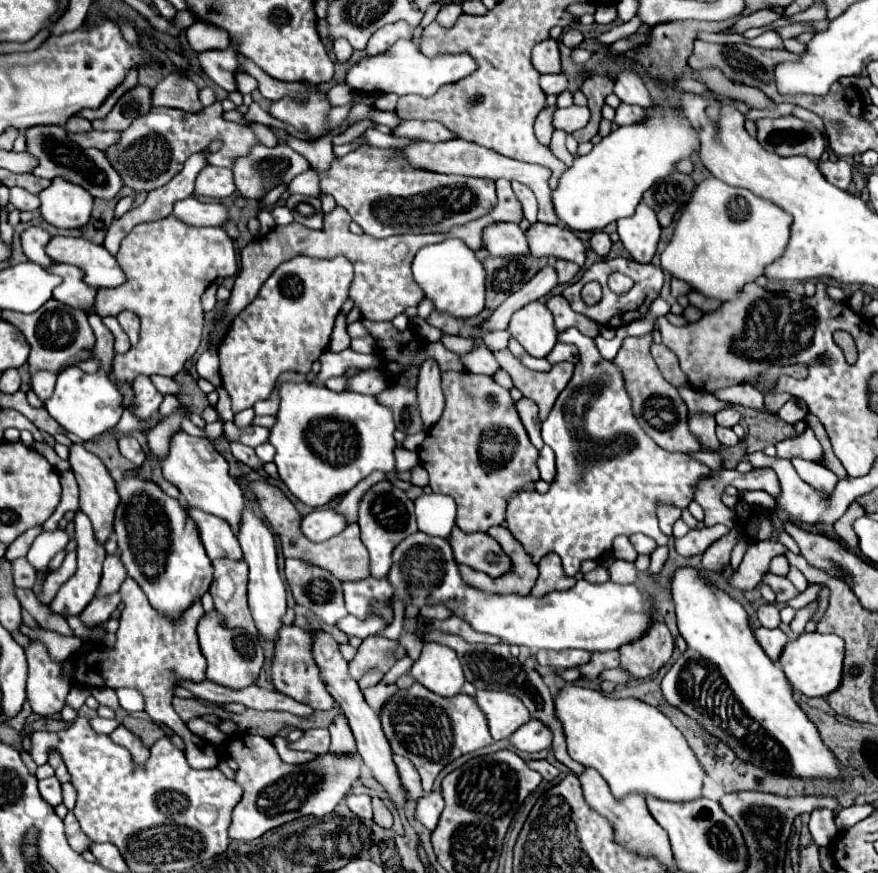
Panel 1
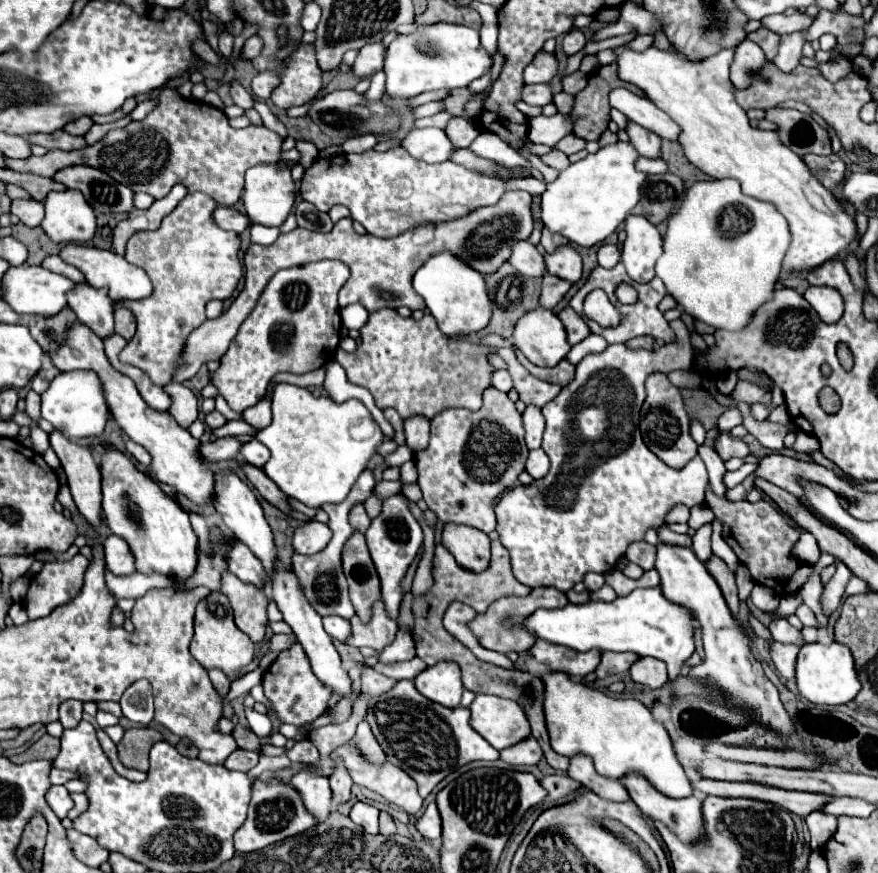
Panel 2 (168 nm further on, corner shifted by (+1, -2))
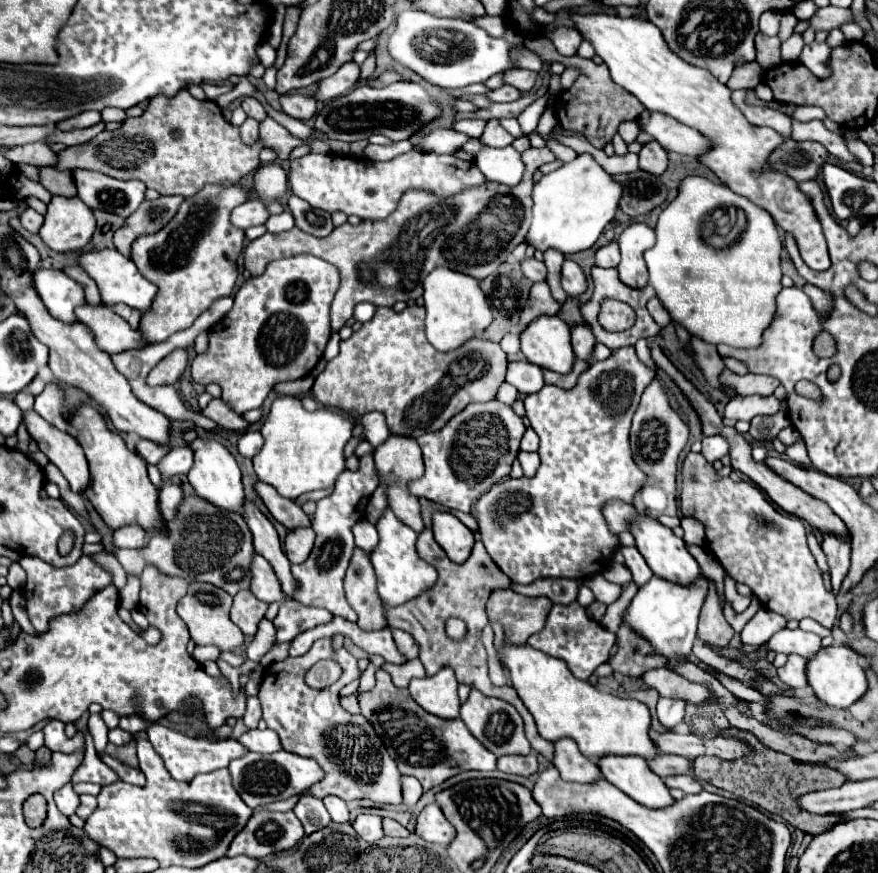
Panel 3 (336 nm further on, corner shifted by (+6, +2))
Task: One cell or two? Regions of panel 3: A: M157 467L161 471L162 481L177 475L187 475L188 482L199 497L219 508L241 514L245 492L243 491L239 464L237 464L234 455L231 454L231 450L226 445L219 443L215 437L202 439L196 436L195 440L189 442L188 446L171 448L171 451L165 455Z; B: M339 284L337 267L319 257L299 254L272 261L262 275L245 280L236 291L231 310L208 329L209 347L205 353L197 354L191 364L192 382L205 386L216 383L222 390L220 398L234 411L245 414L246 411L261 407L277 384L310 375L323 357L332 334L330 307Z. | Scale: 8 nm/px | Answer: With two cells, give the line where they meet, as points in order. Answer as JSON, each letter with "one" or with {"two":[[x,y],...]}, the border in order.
{"A":{"two":[[188,445],[193,453],[193,461],[187,475]]},"B":"one"}

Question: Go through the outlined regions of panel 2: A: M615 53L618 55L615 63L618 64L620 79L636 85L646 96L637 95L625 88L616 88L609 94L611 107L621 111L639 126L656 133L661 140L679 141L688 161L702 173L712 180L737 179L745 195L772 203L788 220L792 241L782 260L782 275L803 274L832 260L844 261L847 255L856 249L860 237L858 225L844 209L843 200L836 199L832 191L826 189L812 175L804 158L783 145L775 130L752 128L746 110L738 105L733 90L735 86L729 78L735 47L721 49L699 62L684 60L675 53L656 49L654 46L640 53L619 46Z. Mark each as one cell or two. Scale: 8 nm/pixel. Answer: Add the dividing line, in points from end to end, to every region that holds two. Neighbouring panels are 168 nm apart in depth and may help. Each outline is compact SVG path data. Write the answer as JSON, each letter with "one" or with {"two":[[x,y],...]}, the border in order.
{"A":{"two":[[646,96],[661,108],[679,129],[677,139]]}}

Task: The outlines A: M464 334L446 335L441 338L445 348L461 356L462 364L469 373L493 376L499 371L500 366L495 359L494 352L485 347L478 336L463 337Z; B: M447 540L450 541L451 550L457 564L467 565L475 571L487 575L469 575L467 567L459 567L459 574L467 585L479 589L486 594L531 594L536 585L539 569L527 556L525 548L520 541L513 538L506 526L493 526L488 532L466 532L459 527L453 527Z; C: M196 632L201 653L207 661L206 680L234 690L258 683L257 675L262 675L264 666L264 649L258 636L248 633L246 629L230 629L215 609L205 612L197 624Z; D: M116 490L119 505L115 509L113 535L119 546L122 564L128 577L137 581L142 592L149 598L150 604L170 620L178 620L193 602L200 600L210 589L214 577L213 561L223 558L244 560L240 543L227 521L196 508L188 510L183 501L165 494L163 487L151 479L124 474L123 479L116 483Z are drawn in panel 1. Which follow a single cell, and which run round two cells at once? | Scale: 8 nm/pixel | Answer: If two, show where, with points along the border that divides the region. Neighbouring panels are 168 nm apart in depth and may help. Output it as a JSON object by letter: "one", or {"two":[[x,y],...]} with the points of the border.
{"A":{"two":[[474,337],[475,347],[460,355]]},"B":{"two":[[487,533],[494,538],[511,562],[511,567],[505,574],[498,577],[487,575]]},"C":"one","D":{"two":[[188,510],[189,517],[197,525],[197,535],[211,562]]}}

